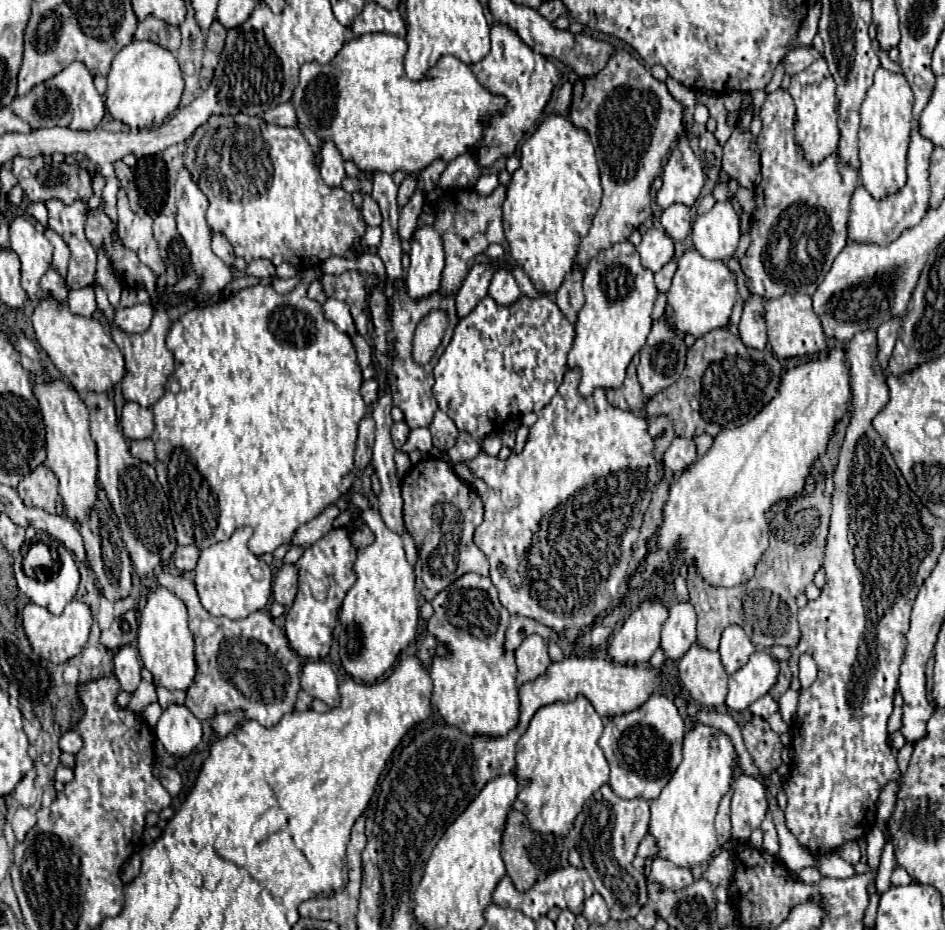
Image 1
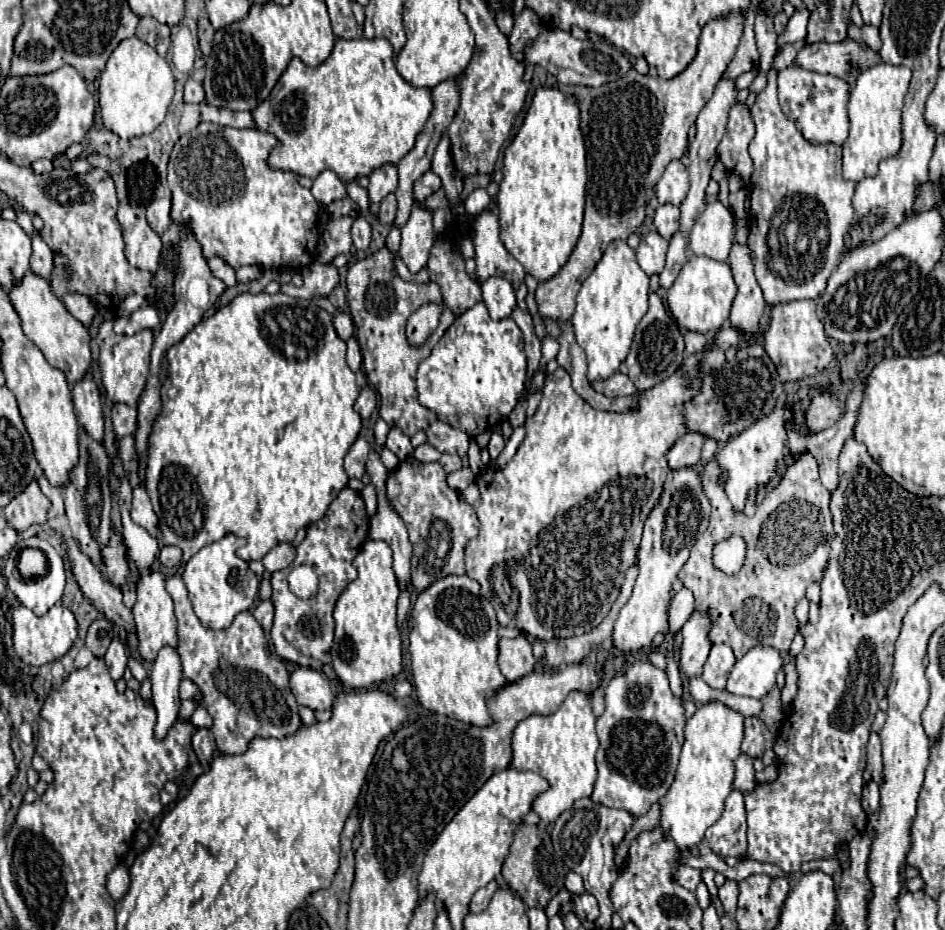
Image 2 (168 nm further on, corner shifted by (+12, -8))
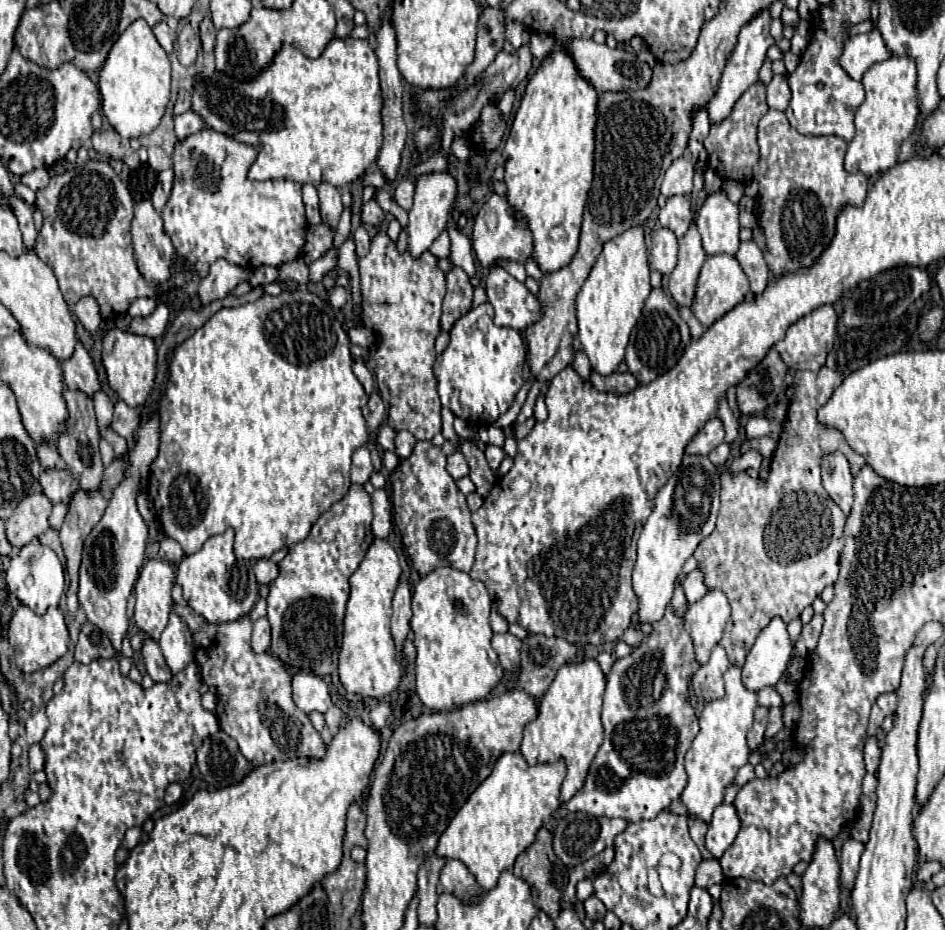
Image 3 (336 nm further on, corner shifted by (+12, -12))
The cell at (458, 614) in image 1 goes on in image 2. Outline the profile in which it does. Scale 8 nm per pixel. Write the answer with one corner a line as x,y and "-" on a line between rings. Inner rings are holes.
448,575
424,589
412,609
410,659
412,677
422,707
470,725
492,723
486,699
506,679
498,669
498,621
494,607
480,595
480,585
468,575

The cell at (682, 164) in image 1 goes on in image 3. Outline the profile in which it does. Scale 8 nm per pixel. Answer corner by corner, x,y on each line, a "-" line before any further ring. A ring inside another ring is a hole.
686,157
676,159
664,175
662,195
666,199
674,197
674,195
690,195
692,193
692,175
694,175
694,165

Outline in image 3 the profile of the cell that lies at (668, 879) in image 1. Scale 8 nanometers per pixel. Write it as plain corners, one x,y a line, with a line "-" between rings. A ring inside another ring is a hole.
710,859
710,861
702,861
698,865
694,885
706,889
714,883
722,883
722,879
724,879
724,875
722,875
722,869
720,869
720,863
716,859

